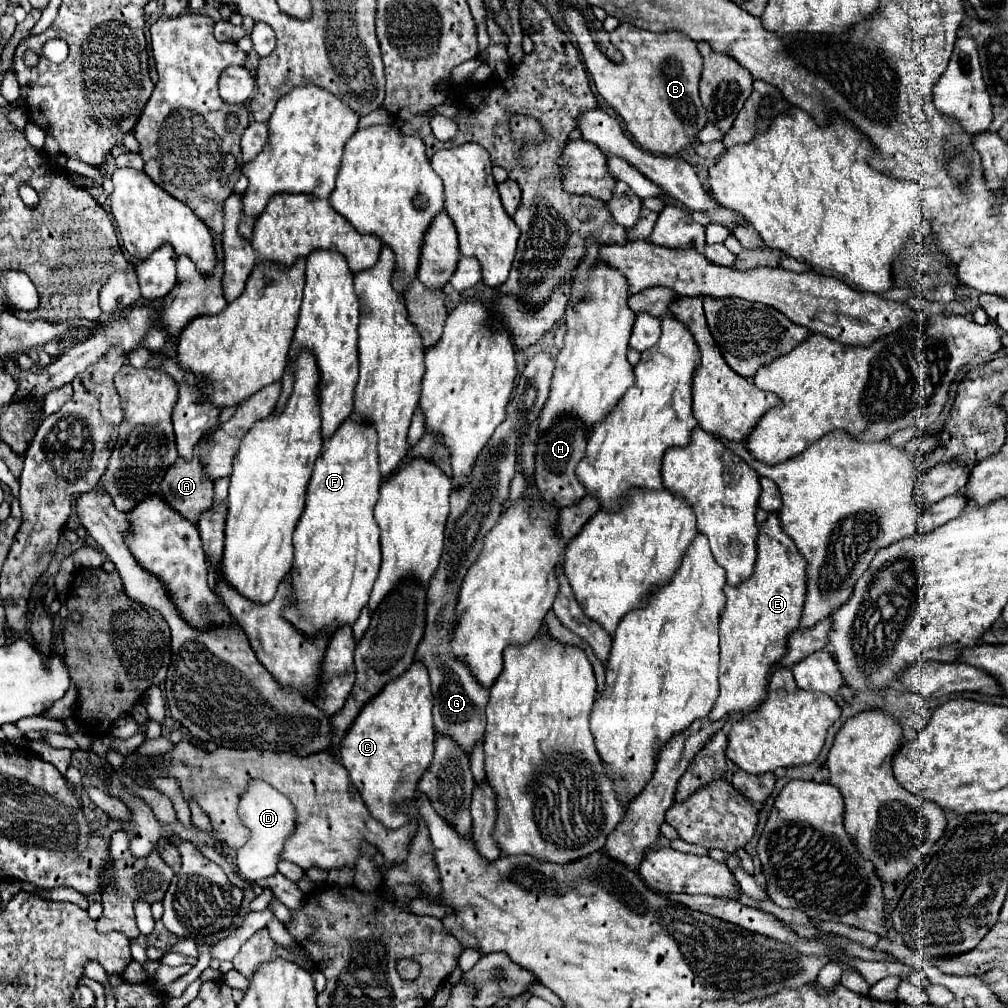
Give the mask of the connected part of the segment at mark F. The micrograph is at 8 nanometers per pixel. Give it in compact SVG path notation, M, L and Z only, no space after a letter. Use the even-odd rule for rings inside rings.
M353 415L347 417L343 421L343 425L339 425L339 431L335 431L331 437L325 437L323 439L323 449L315 461L315 469L313 469L313 477L309 481L309 487L307 487L307 503L305 503L305 511L297 523L297 529L295 529L295 535L293 535L293 547L295 547L295 561L293 561L293 587L295 587L295 597L297 597L297 603L295 607L287 607L285 611L285 619L289 619L299 631L311 635L311 633L317 633L319 629L325 629L325 627L341 627L341 625L347 625L347 623L355 623L361 609L367 605L369 601L369 595L371 595L371 589L373 589L373 581L379 573L379 565L381 565L381 551L379 551L379 527L377 527L377 521L373 517L373 507L377 503L377 497L379 497L379 483L381 483L381 473L379 473L379 463L377 463L377 431L375 431L375 425L371 421L361 421L361 419L355 419Z

